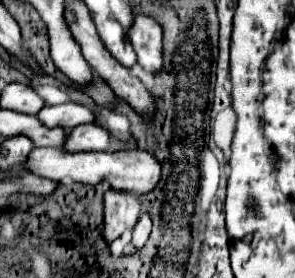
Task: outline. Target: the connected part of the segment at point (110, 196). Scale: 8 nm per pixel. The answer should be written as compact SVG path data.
M109 188L105 192L105 238L107 242L121 236L127 228L135 226L139 218L141 202L129 192L119 192Z

